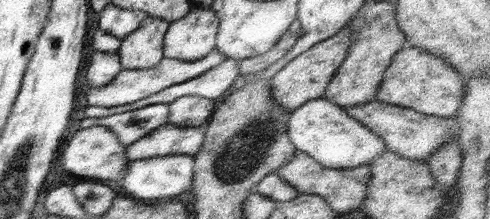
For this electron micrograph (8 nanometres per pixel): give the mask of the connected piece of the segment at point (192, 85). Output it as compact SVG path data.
M225 58L221 65L217 65L215 69L203 73L201 77L192 78L184 83L171 85L169 89L163 89L163 93L155 93L151 97L145 97L135 103L127 105L119 105L115 109L99 109L99 107L87 107L85 109L85 117L109 117L113 113L123 113L134 109L141 109L148 105L157 105L157 103L167 103L179 99L180 97L199 96L207 99L219 99L231 85L240 76L238 60L233 58Z

